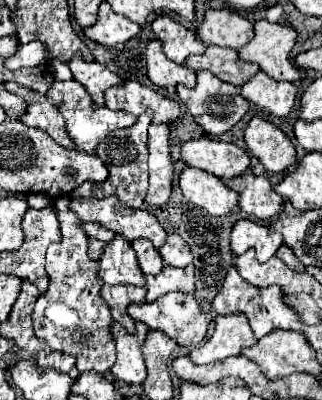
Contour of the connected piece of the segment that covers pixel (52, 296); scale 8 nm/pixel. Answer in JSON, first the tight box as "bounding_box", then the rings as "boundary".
{"bounding_box":[32,196,116,372],"boundary":[[[66,196],[54,200],[54,206],[60,212],[58,220],[62,240],[58,244],[52,244],[46,252],[46,272],[50,286],[46,294],[36,300],[32,312],[34,332],[52,350],[72,354],[76,358],[78,372],[106,372],[116,360],[114,338],[110,334],[112,314],[100,296],[104,282],[98,276],[98,262],[90,260],[86,254],[88,236],[80,230],[80,220],[76,218],[76,214],[68,210],[68,202],[70,198]]]}

